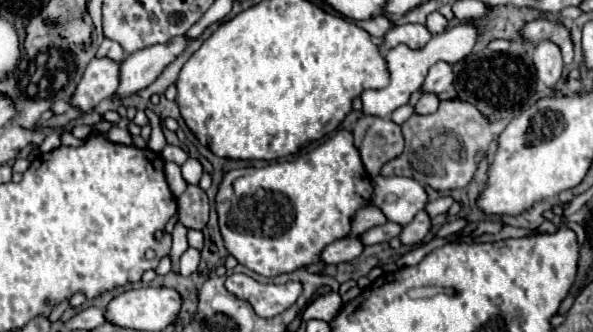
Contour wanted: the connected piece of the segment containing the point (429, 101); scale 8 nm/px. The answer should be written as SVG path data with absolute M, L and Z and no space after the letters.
M422 95L420 99L418 99L418 103L414 105L414 113L418 113L418 115L430 115L430 113L434 113L436 109L438 109L438 97L436 95Z

